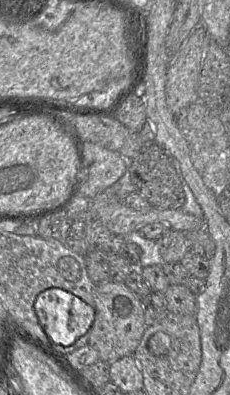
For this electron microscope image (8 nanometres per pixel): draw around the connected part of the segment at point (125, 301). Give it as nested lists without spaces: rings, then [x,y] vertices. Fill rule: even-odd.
[[[107,280],[94,284],[95,318],[90,328],[88,345],[97,351],[99,360],[111,364],[135,352],[146,328],[144,319],[143,297],[136,295],[125,283]]]

